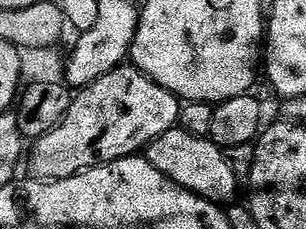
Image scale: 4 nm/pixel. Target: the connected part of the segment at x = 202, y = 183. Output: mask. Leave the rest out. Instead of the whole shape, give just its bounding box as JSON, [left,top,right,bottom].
[145,128,241,204]

